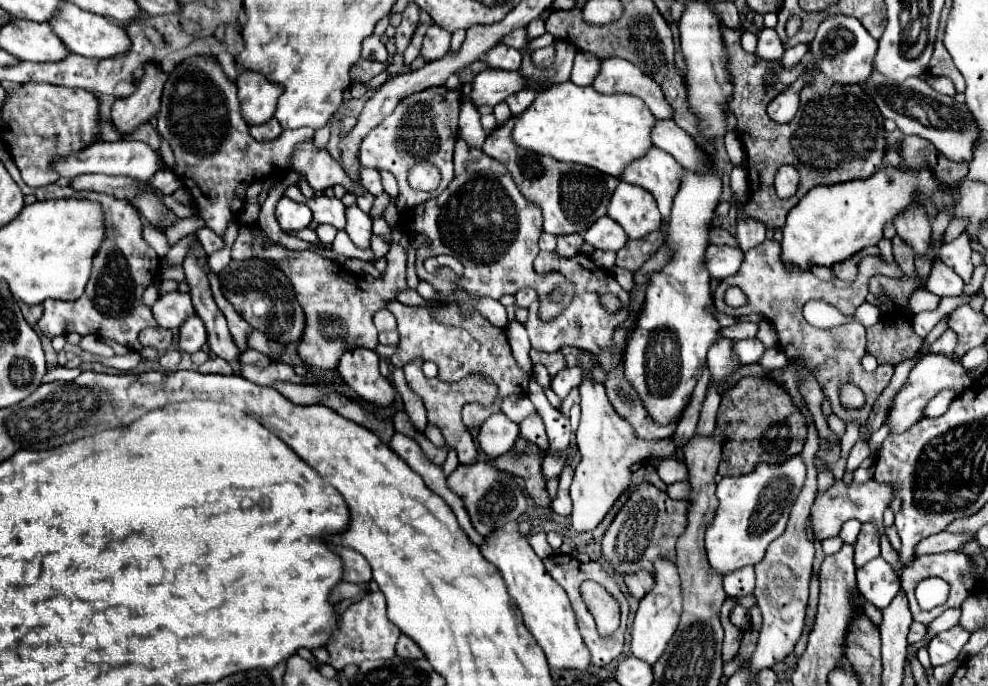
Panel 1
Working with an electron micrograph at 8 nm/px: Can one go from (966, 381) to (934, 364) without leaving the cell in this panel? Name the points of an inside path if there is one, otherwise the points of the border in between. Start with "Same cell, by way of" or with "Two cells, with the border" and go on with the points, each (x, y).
Same cell, by way of (947, 378)

